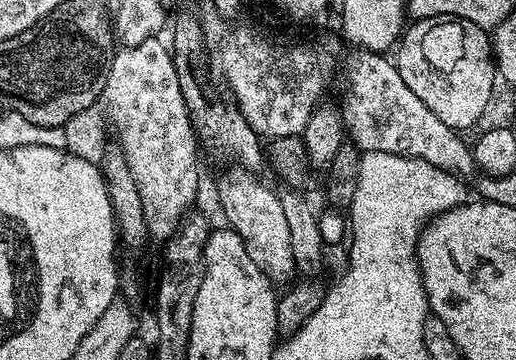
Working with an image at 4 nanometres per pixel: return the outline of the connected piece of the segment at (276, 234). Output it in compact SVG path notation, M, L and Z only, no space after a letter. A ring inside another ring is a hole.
M234 170L222 180L218 188L218 200L222 203L225 222L245 242L248 254L260 266L260 270L275 286L289 285L295 279L296 269L292 256L291 235L288 232L287 217L281 205L282 197L266 184L257 180L250 170Z

